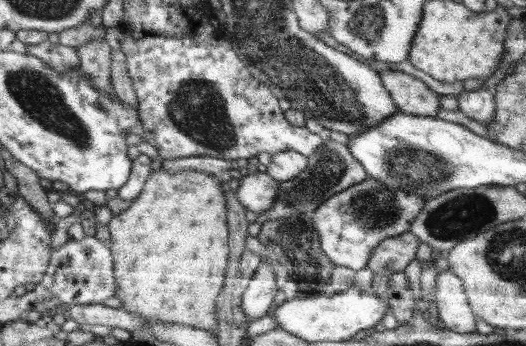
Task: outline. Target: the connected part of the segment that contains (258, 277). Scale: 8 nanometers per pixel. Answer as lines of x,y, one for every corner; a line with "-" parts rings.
266,262
261,263
250,279
248,289
242,295
242,308
244,308
248,323
269,313
277,291
272,265

